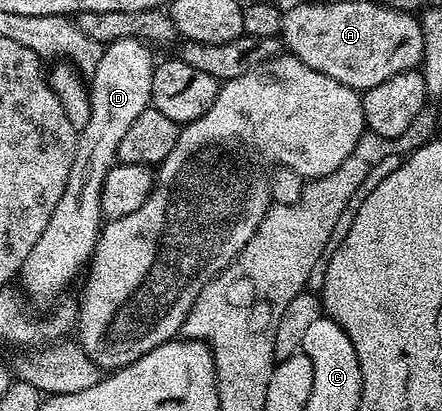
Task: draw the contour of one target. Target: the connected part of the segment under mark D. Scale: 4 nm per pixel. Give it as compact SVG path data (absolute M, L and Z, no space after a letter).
M119 39L118 41L114 41L113 43L107 44L107 46L104 47L104 52L102 53L102 61L98 61L98 69L94 69L94 73L92 74L92 76L90 76L90 86L88 89L88 100L90 101L90 121L86 121L86 125L79 132L78 138L76 140L76 152L74 153L74 165L70 165L70 177L66 177L66 190L64 190L64 192L62 193L62 201L58 201L58 205L54 205L54 214L52 214L50 216L50 221L46 225L46 230L42 232L42 237L38 237L38 245L34 245L34 249L30 249L30 257L26 257L26 261L22 265L22 269L20 270L20 274L18 276L18 283L21 283L21 285L19 284L19 286L22 288L23 294L25 296L27 296L27 298L29 300L32 300L32 299L56 299L56 298L57 298L56 300L59 300L61 298L61 296L59 297L59 295L62 294L63 291L67 289L68 282L70 282L71 279L74 278L75 275L79 273L79 271L81 274L82 268L92 258L92 250L94 250L94 248L96 248L96 239L100 235L100 228L102 226L102 216L100 214L100 198L102 197L102 181L106 181L106 173L117 162L116 154L118 153L118 145L122 142L122 137L124 136L124 134L130 130L130 124L132 124L133 121L135 121L135 119L137 119L137 117L140 116L141 113L143 111L145 111L145 109L147 109L148 106L152 102L152 68L154 66L154 58L152 59L152 55L150 52L148 52L148 50L150 50L149 44L147 42L141 41L139 39Z

